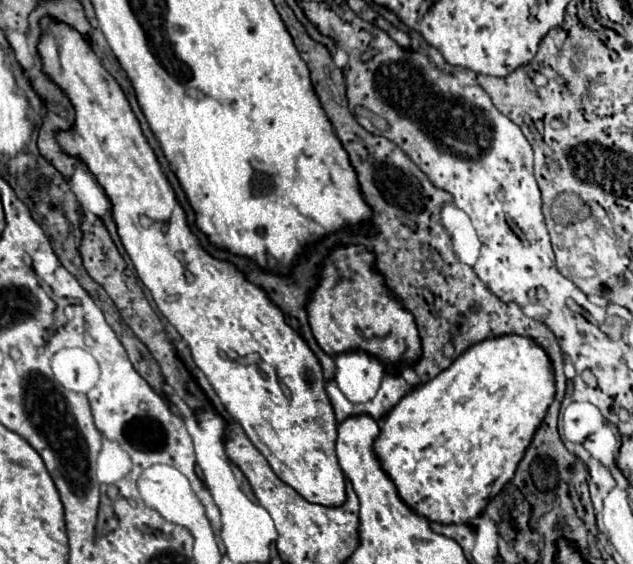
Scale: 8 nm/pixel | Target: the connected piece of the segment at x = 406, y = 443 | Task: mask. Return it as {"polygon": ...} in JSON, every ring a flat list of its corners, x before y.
{"polygon":[[499,336,497,340,483,340,481,344,475,344,473,348,465,350,445,372,437,374,433,380,429,380,423,386,415,386,401,402,385,416,385,422,381,426,379,436,373,442,375,456,383,468,383,472,393,480,399,498,417,514,427,518,429,522,439,522,439,524,467,524,469,520,477,518,489,500,513,478,513,472,525,454,525,448,529,446,529,440,533,438,533,432,537,430,537,424,541,424,541,416,545,416,545,408,553,402,553,368,549,368,549,356,533,344,533,340,525,340,525,336]]}

